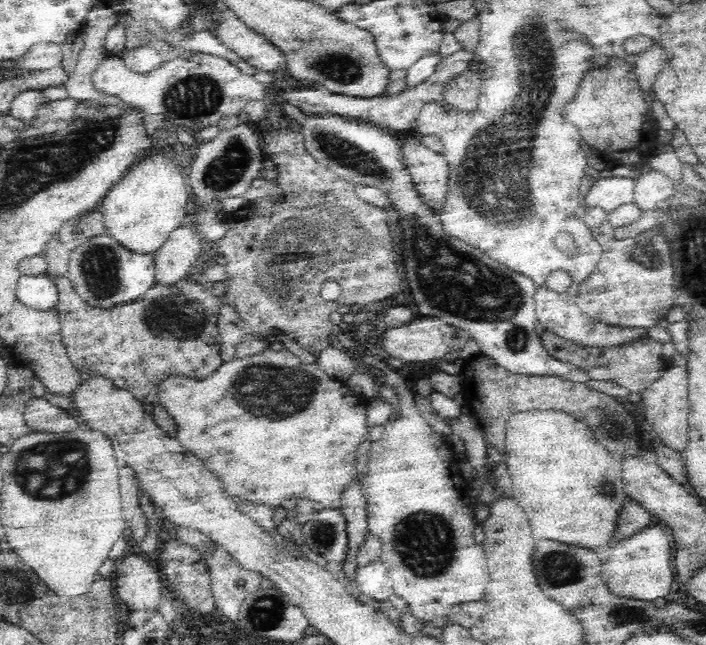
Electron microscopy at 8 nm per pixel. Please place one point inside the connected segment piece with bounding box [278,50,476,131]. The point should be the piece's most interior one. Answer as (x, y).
(397, 112)

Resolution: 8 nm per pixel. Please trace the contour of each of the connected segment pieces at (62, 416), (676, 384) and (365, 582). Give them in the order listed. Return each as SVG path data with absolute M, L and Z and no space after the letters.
M30 397L24 404L24 419L30 431L69 431L80 426L80 420L44 397Z
M687 365L666 368L641 392L647 421L652 424L658 441L676 450L687 450L690 438L689 398Z
M381 560L366 568L356 570L354 579L361 593L373 599L373 603L386 601L390 596L396 594L388 569Z

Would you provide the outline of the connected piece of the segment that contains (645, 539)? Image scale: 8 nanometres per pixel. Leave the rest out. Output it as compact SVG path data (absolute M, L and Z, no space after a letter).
M654 522L631 538L617 542L610 548L610 556L600 565L602 578L619 596L632 596L639 600L664 598L672 590L671 584L676 579L670 551L672 538L672 532Z

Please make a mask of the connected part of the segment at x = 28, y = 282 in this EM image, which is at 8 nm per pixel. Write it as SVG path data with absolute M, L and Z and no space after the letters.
M47 272L20 276L15 294L28 308L34 308L40 312L55 309L60 300L58 287Z

